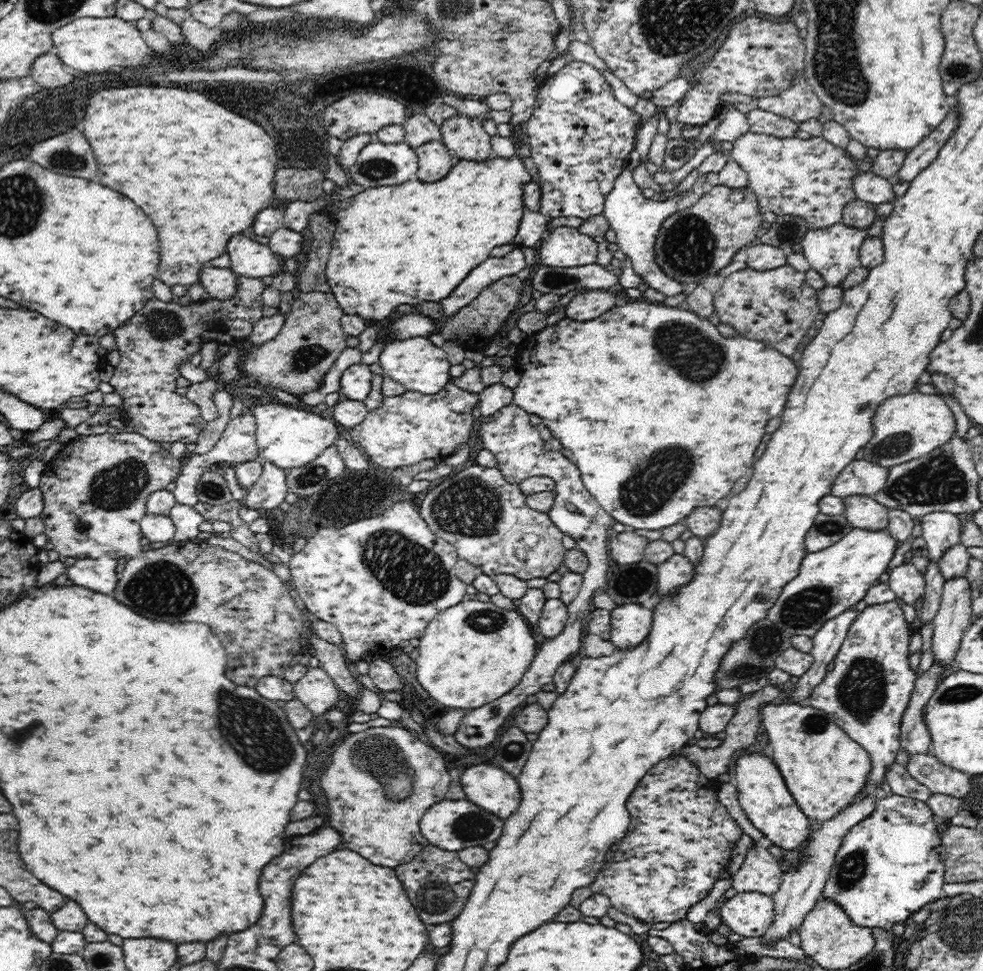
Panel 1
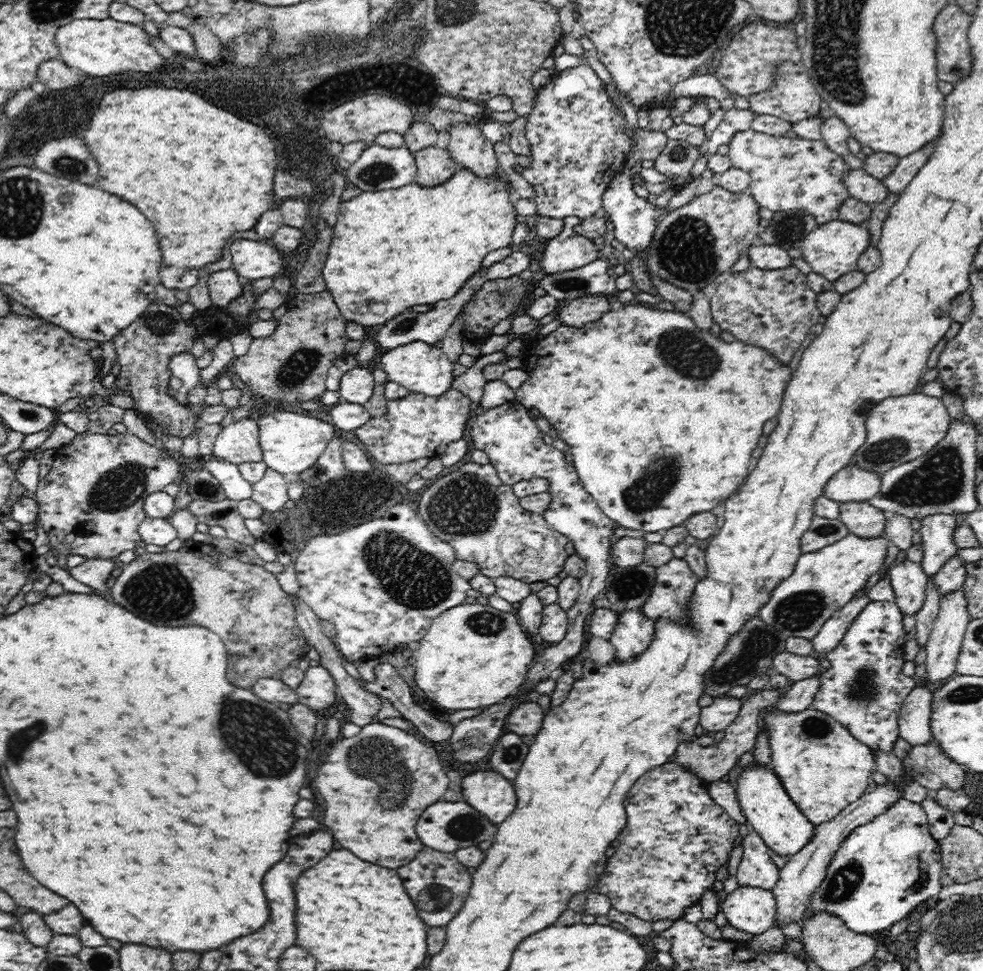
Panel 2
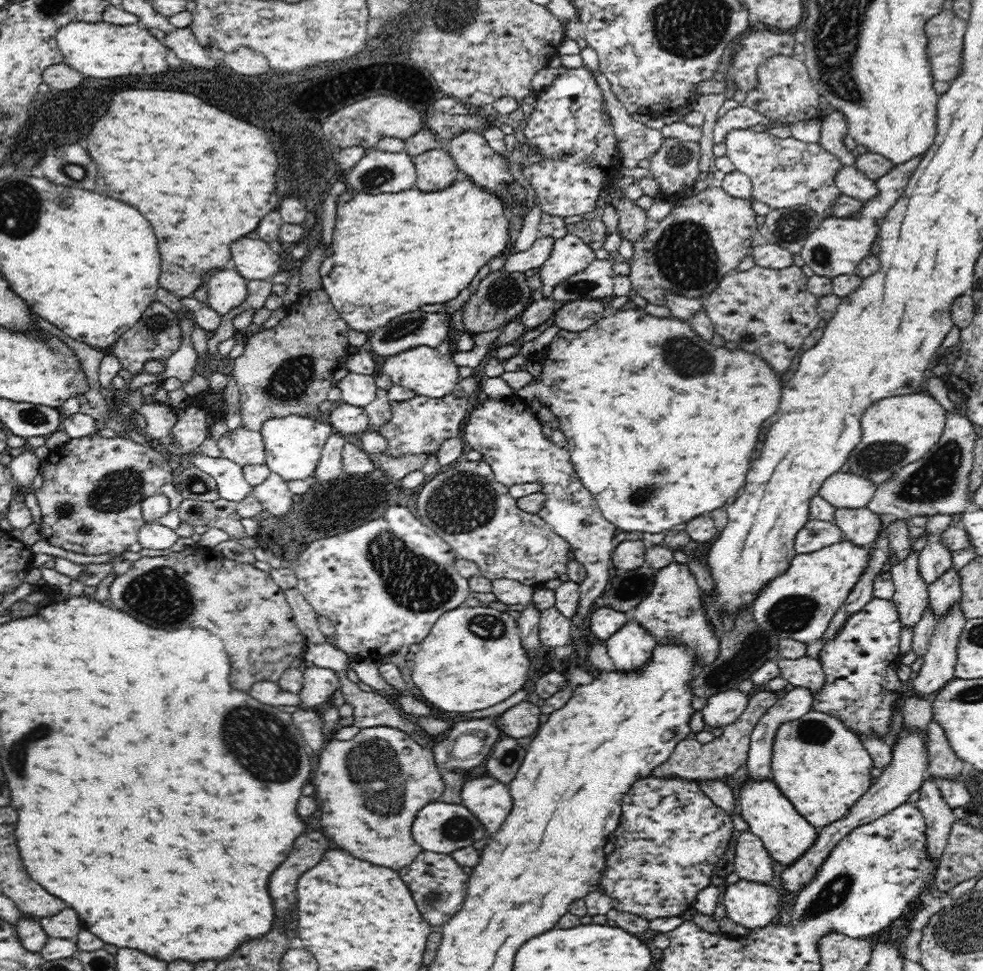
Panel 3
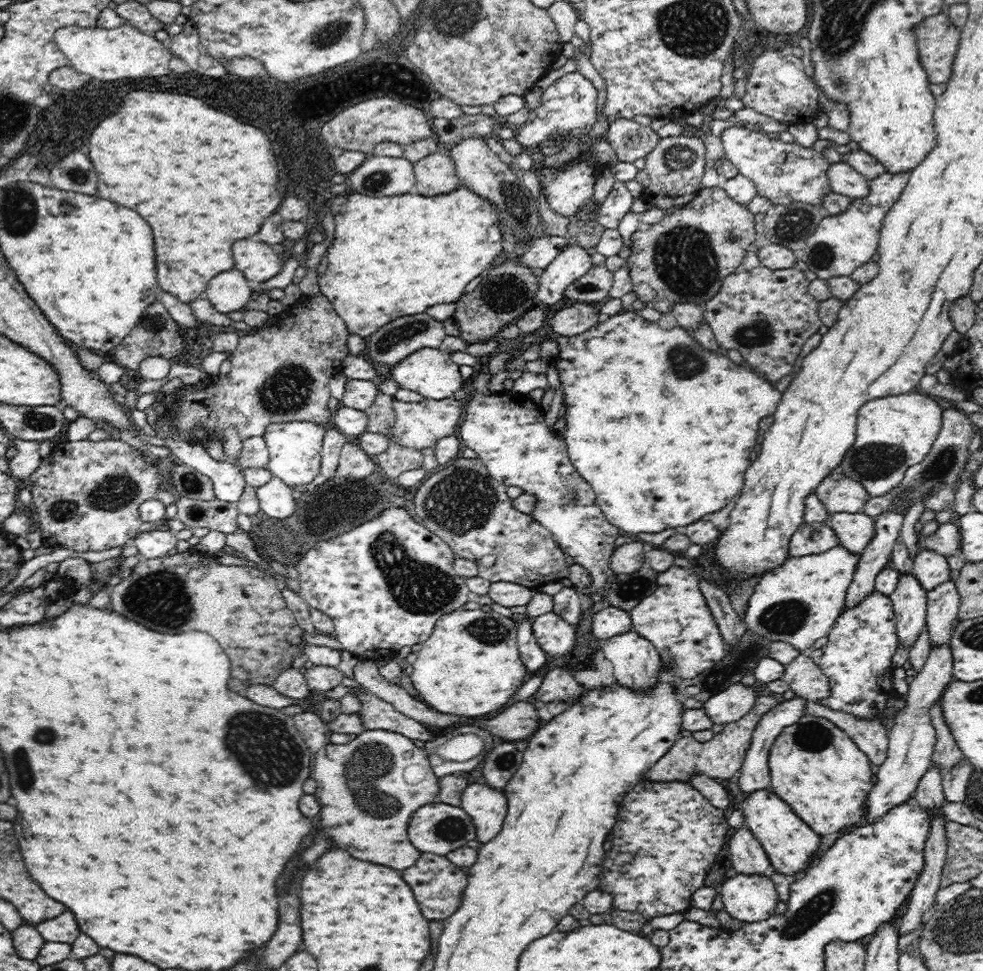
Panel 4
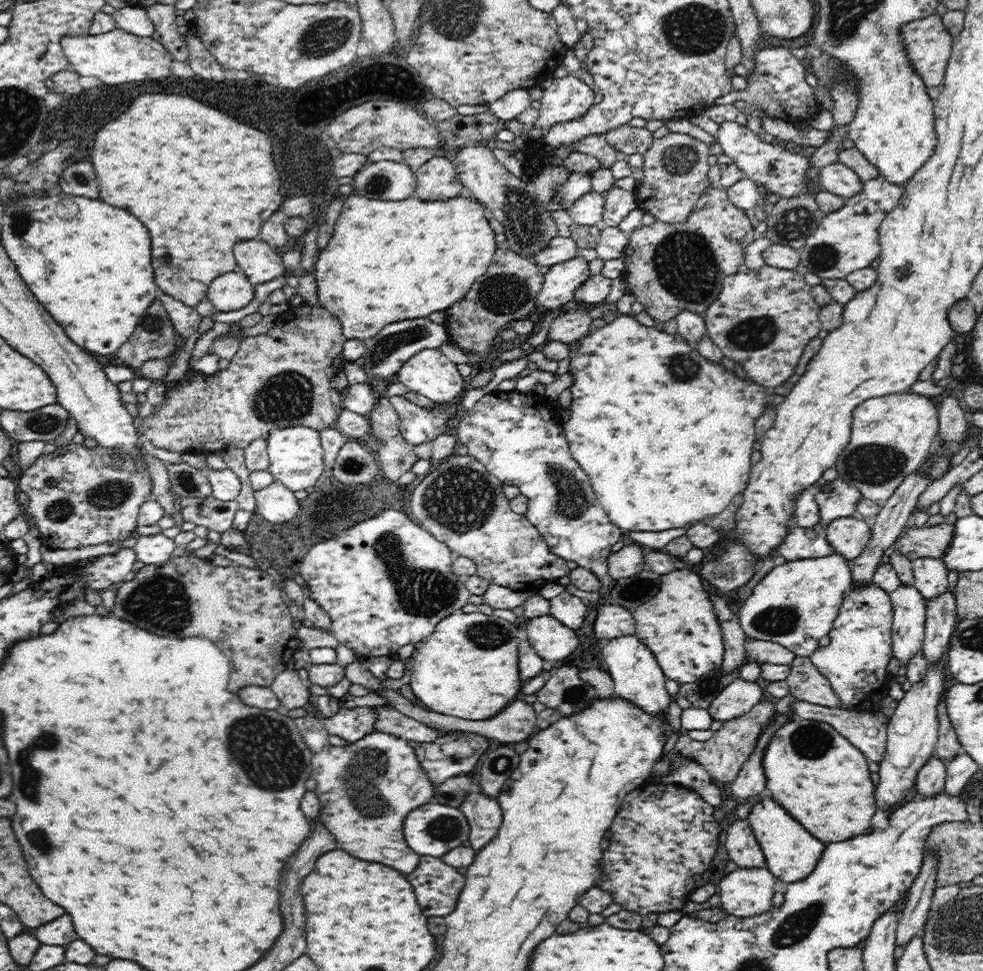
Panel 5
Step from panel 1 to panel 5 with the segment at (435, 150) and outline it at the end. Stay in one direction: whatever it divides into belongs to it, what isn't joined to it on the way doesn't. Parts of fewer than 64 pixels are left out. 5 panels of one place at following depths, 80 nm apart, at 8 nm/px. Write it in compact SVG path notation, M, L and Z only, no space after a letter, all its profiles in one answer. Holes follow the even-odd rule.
M446 157L431 158L414 174L417 182L414 196L422 201L443 201L466 194L453 162Z

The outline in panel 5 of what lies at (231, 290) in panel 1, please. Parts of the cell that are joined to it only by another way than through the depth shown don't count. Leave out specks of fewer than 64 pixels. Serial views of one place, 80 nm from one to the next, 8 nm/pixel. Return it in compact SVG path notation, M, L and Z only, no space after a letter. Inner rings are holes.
M240 270L215 278L208 287L206 300L215 306L215 311L241 310L254 300L254 287Z

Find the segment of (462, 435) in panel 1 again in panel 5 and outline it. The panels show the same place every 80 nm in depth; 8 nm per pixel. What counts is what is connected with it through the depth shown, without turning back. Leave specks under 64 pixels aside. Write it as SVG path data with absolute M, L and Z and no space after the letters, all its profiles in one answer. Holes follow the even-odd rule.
M390 396L388 400L399 414L400 432L410 446L433 441L437 436L444 434L448 420L459 410L449 403L428 410L410 402L407 396Z

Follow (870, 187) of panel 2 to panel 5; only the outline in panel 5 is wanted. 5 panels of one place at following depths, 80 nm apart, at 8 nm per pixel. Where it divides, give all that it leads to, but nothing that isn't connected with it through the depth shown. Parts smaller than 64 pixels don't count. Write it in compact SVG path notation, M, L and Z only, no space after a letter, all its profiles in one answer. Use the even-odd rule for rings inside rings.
M840 163L820 169L817 183L821 190L845 199L852 194L858 194L863 184L854 170Z

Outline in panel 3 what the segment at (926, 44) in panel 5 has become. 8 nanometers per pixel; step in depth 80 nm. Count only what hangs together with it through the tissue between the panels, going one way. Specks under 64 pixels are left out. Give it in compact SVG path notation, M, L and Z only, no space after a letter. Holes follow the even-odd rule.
M942 10L928 19L925 25L925 36L927 37L927 54L935 81L951 82L956 79L961 72L961 50L964 45L964 36L967 28L967 21L964 21L952 10Z

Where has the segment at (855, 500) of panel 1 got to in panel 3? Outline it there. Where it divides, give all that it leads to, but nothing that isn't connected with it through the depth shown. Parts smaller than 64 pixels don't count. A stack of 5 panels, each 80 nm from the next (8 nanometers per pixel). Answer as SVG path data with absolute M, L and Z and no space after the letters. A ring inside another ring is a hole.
M866 507L836 510L833 523L842 529L844 541L856 547L871 546L881 532L881 519Z

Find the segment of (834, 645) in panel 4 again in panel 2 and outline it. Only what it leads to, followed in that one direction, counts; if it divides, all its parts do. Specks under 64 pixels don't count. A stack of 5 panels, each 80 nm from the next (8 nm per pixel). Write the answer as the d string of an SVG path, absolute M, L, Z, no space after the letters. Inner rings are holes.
M893 600L870 601L862 612L852 620L840 645L825 655L830 667L820 672L820 686L818 686L818 692L812 701L814 710L835 718L852 733L854 738L872 750L892 750L899 735L898 715L900 709L904 704L904 699L917 685L915 677L906 677L902 673L902 665L905 662L902 619L902 611Z

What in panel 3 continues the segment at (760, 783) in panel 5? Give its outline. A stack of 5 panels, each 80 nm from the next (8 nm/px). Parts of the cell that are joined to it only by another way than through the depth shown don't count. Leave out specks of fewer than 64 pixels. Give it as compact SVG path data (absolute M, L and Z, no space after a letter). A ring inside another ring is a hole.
M794 687L782 699L778 699L774 706L771 706L757 722L756 728L752 731L749 750L747 752L747 779L748 781L765 781L772 779L771 758L773 754L774 737L782 724L792 722L811 711L813 695L804 687Z

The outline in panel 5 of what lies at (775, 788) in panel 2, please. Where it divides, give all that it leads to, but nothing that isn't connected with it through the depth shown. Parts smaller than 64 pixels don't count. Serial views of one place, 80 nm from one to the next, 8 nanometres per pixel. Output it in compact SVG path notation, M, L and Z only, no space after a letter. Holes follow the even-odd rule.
M767 793L762 795L760 803L754 806L747 819L764 853L767 869L776 879L788 883L798 882L804 880L815 869L824 852L825 844L814 838Z

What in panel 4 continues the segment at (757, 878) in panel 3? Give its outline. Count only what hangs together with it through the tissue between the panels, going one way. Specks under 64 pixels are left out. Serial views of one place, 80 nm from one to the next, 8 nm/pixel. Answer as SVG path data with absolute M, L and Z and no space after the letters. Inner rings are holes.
M742 823L730 836L728 848L734 868L740 874L768 874L772 872L768 855L753 832Z

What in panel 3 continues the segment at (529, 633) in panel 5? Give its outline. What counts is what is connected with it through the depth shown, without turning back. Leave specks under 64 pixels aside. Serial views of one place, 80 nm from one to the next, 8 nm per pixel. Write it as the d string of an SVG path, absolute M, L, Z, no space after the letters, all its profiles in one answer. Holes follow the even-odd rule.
M550 607L540 613L539 640L544 647L557 649L572 644L574 624L564 617L556 607Z

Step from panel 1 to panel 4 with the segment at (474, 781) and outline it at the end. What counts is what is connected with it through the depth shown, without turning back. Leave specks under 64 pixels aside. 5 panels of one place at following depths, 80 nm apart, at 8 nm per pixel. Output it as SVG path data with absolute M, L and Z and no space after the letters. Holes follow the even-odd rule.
M469 784L462 793L461 807L476 827L476 846L490 842L502 830L502 822L508 812L504 792L486 784Z

